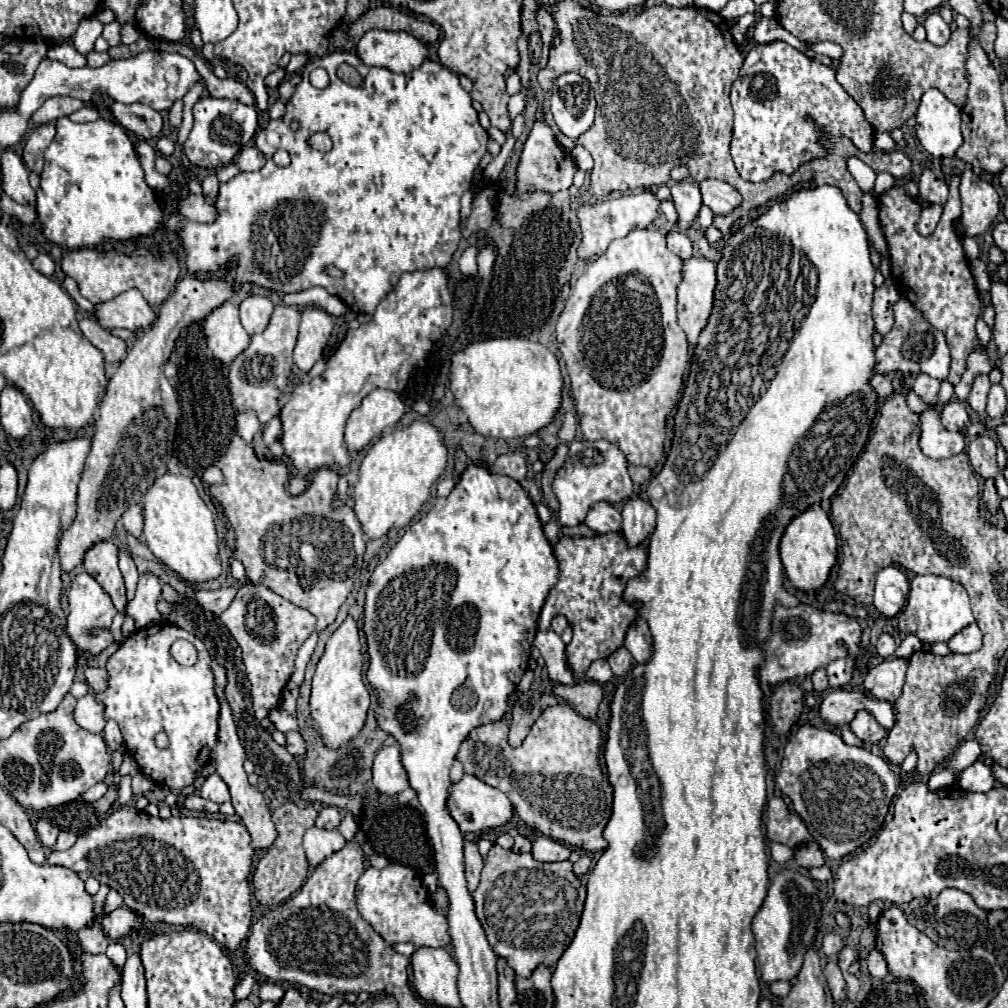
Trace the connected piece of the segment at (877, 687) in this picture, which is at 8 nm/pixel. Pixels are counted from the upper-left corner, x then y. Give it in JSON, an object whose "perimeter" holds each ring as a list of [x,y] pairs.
{"perimeter":[[[904,658],[884,660],[876,668],[870,668],[870,672],[864,678],[864,690],[878,700],[894,702],[902,694],[906,668],[908,660]]]}

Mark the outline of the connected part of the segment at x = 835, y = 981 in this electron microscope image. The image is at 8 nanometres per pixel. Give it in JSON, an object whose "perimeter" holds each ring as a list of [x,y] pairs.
{"perimeter":[[[828,962],[826,968],[824,968],[824,976],[826,976],[826,980],[828,980],[828,986],[830,986],[830,990],[832,990],[834,1000],[836,1000],[836,1002],[844,1002],[848,988],[846,988],[844,976],[842,976],[842,972],[840,972],[840,968],[838,968],[838,962]]]}

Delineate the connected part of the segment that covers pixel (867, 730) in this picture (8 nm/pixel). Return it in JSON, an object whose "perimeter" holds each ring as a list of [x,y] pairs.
{"perimeter":[[[858,710],[858,712],[856,712],[854,720],[850,722],[850,730],[852,730],[858,738],[862,738],[866,744],[878,744],[878,742],[884,740],[886,734],[888,734],[888,732],[874,720],[874,716],[872,716],[870,712],[866,712],[866,710]]]}

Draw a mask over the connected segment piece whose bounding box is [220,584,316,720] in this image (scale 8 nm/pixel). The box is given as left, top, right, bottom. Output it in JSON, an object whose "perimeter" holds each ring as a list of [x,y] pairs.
{"perimeter":[[[242,584],[232,604],[226,608],[226,612],[222,612],[220,622],[230,630],[230,634],[242,648],[242,662],[250,684],[252,706],[256,718],[262,720],[270,714],[272,708],[278,706],[280,694],[294,672],[296,652],[314,632],[316,618],[306,608],[288,602],[266,586]]]}

